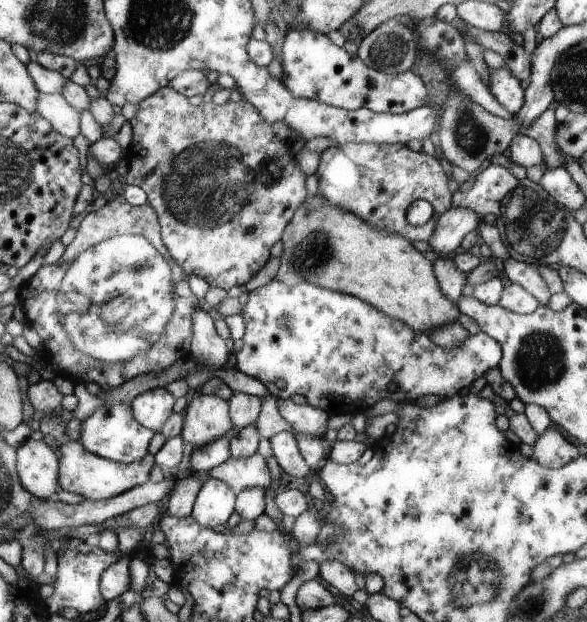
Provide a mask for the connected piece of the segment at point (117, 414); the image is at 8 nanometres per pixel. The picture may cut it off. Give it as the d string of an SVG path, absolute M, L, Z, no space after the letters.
M118 403L101 406L87 419L81 421L79 439L88 452L100 458L130 464L147 455L149 441L153 435L155 435L154 431L142 426L133 417L130 404Z

